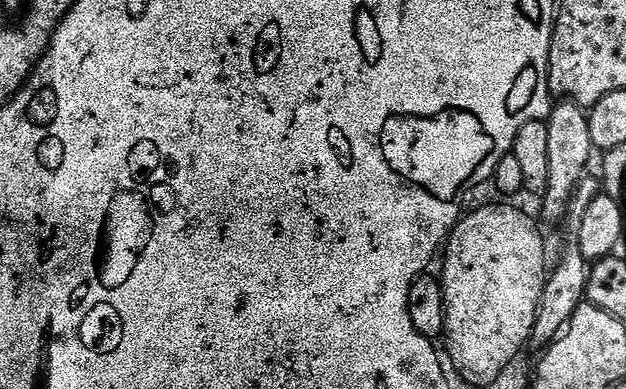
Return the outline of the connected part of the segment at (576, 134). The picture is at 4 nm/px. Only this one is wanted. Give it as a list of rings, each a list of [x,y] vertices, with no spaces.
[[[558,101],[546,119],[548,124],[550,179],[545,192],[541,196],[541,212],[549,224],[564,223],[568,217],[570,200],[577,186],[588,173],[587,166],[594,157],[591,144],[589,118],[586,111],[575,102]]]

